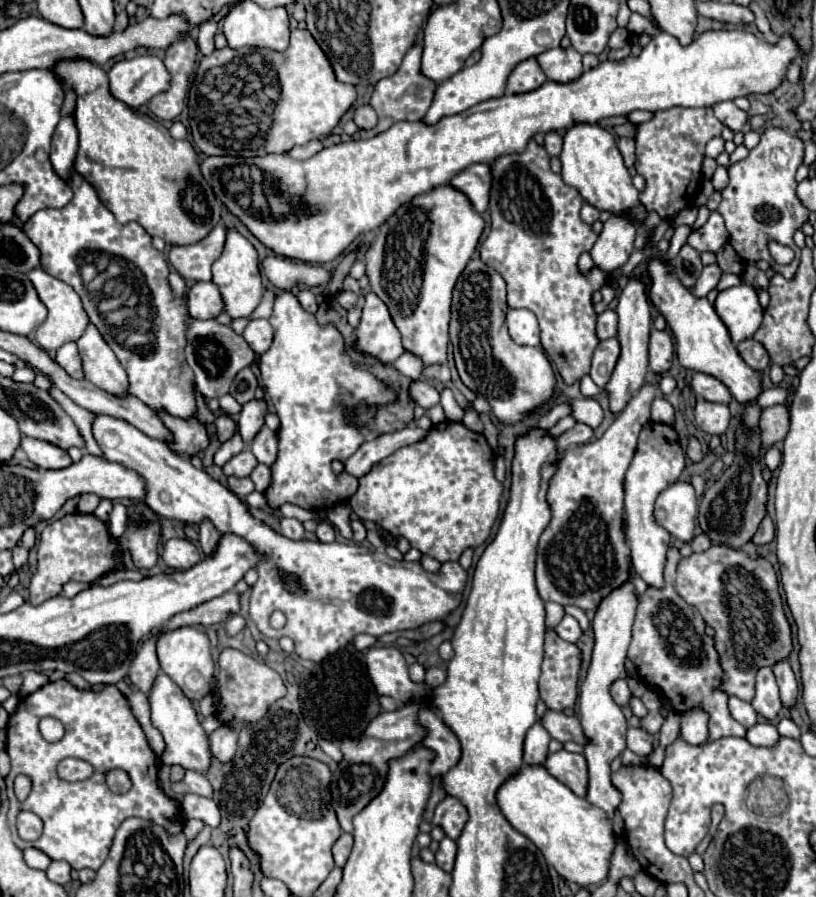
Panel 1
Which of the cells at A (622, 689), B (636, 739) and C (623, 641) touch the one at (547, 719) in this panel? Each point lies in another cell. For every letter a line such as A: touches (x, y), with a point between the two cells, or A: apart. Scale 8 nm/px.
A: apart
B: apart
C: touches (581, 730)

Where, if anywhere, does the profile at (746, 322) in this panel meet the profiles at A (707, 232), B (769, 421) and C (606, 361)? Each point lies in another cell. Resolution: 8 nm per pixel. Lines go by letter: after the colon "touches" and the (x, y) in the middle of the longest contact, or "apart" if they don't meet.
A: apart
B: apart
C: apart

